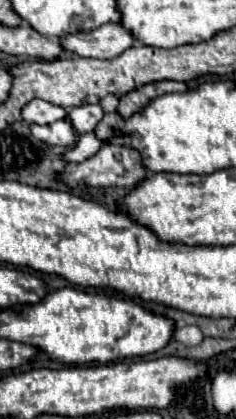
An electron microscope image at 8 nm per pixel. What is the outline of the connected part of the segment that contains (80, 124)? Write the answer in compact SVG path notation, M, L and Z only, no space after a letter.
M79 105L69 111L69 121L77 135L85 135L89 131L95 131L97 123L103 119L101 105Z

